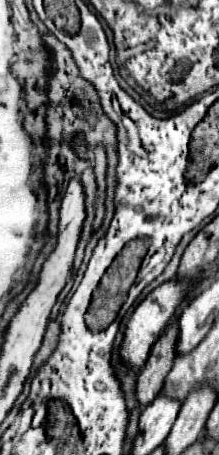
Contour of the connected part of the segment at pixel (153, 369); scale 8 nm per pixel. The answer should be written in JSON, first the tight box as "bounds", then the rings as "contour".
{"bounds":[136,316,178,406],"contour":[[[178,316],[166,326],[158,342],[152,346],[144,368],[136,382],[136,398],[142,406],[148,406],[164,386],[164,380],[174,364],[174,338],[178,338]]]}

